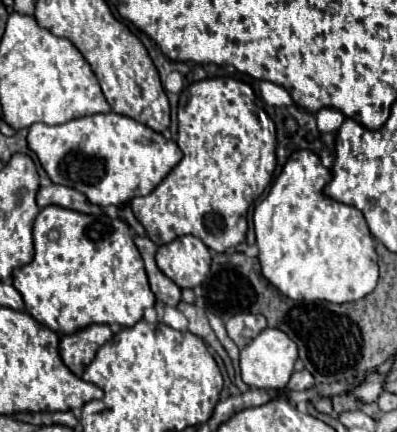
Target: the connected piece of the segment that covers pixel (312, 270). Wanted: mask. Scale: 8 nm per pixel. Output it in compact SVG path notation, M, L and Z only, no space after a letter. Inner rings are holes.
M295 151L285 163L281 175L271 185L267 197L255 207L253 223L259 261L263 259L263 277L289 299L329 303L359 301L375 289L379 279L375 241L369 233L363 213L351 205L343 205L325 197L319 191L319 177L331 177L331 171L321 165L319 157L311 151Z

